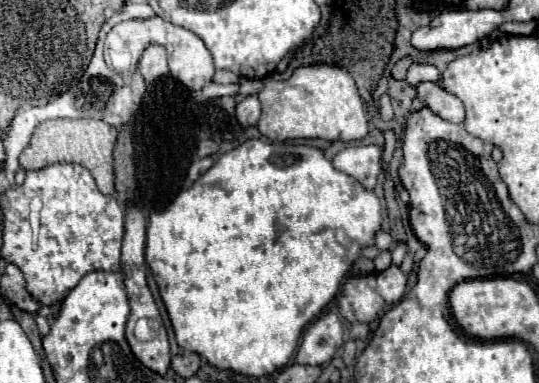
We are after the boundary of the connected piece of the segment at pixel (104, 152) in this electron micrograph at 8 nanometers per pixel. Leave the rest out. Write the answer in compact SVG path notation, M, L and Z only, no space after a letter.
M48 120L34 130L30 146L20 156L20 164L24 170L40 170L58 162L80 164L94 176L98 190L110 196L114 194L112 150L114 150L116 136L118 136L118 128L102 120Z

